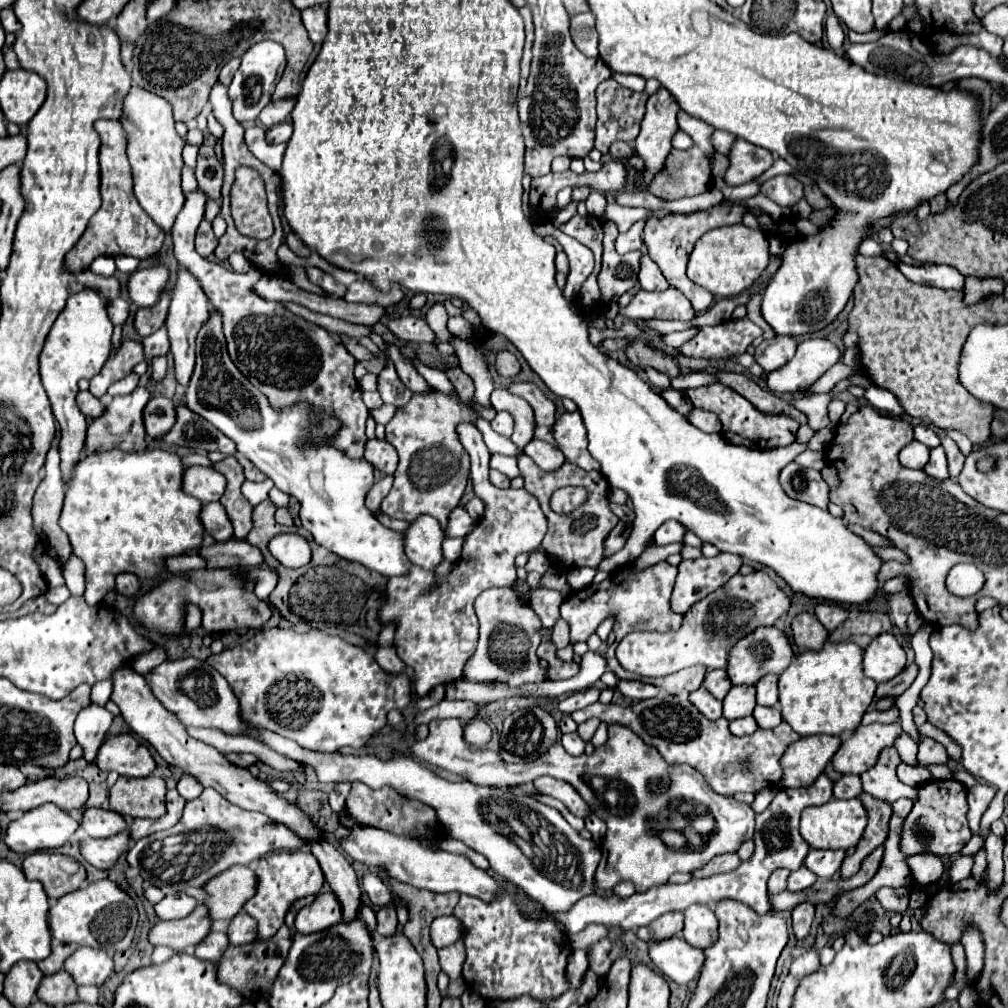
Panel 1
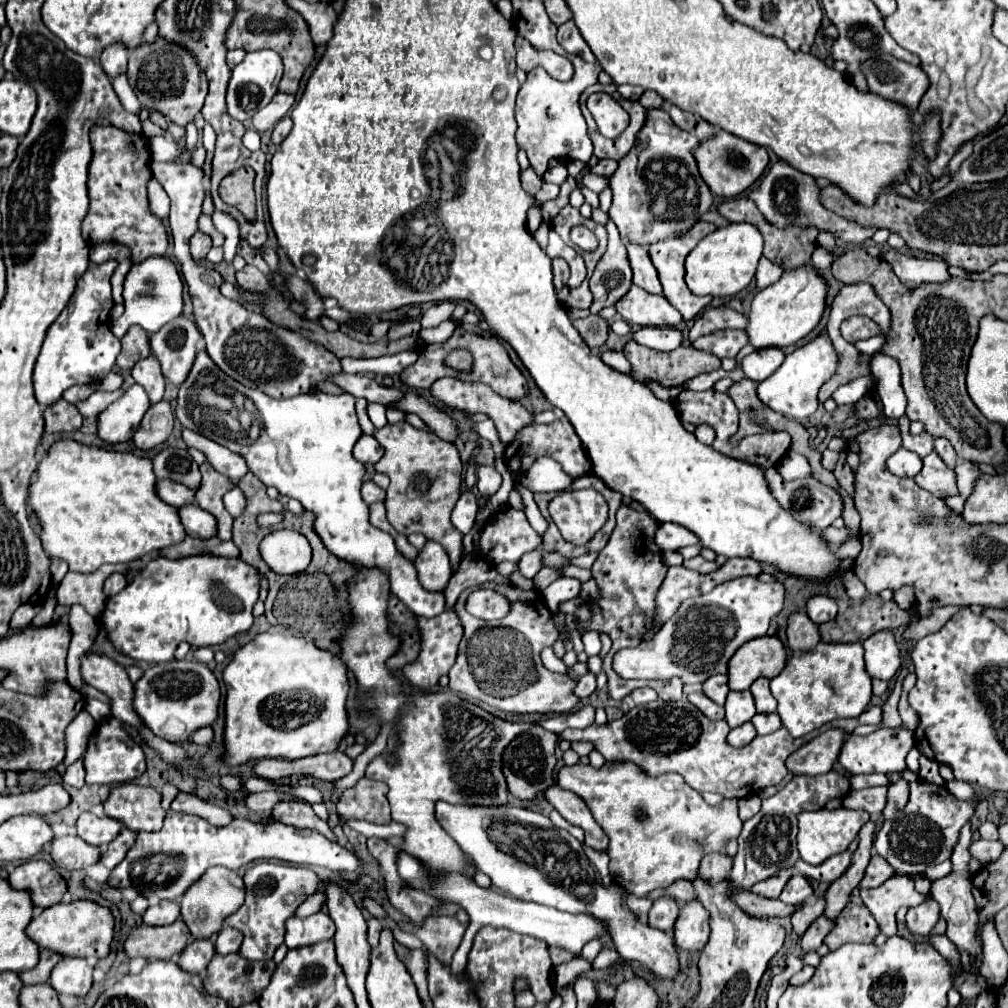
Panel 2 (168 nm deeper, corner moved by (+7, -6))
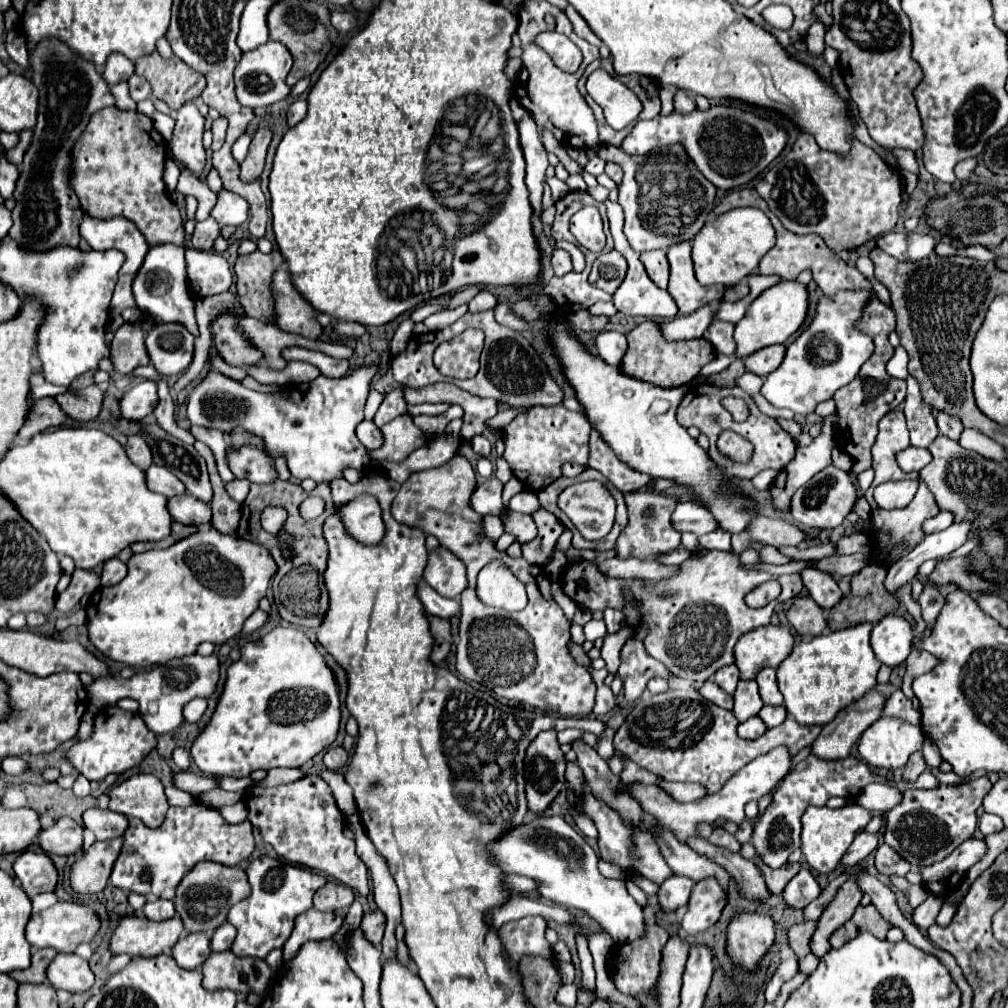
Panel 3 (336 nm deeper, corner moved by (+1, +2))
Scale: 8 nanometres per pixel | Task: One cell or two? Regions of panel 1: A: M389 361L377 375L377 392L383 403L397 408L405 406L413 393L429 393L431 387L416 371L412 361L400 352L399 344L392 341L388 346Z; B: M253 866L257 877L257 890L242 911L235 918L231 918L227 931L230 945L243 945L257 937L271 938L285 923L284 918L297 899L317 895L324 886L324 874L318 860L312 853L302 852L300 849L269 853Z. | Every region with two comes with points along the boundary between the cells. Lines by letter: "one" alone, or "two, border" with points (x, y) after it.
A: two, border (388, 362), (393, 365), (397, 377), (413, 392)
B: two, border (243, 908), (257, 921), (257, 936)

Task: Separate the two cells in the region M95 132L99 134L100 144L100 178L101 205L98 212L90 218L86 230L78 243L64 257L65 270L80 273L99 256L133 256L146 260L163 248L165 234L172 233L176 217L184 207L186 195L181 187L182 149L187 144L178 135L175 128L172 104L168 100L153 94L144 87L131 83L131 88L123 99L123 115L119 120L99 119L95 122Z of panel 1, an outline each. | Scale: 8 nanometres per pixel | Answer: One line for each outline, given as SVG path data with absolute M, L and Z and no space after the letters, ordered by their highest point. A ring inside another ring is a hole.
M131 83L131 88L123 99L123 115L119 122L121 122L127 135L126 154L132 170L135 197L145 214L148 214L165 234L170 234L178 213L184 207L186 198L181 187L181 175L182 168L185 166L182 159L182 149L187 144L185 139L178 135L175 128L172 104L168 100L144 89L144 87Z
M99 119L95 122L95 132L100 135L102 142L99 147L102 202L78 243L64 257L65 270L74 275L89 268L99 256L133 256L138 260L146 260L158 255L165 240L165 233L145 214L133 192L132 170L126 154L127 135L121 122Z

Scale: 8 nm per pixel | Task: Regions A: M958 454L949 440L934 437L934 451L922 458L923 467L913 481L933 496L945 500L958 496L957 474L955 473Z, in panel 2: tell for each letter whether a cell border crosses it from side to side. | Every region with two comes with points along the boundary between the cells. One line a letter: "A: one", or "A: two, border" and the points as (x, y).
A: two, border (933, 451), (943, 460), (953, 469)

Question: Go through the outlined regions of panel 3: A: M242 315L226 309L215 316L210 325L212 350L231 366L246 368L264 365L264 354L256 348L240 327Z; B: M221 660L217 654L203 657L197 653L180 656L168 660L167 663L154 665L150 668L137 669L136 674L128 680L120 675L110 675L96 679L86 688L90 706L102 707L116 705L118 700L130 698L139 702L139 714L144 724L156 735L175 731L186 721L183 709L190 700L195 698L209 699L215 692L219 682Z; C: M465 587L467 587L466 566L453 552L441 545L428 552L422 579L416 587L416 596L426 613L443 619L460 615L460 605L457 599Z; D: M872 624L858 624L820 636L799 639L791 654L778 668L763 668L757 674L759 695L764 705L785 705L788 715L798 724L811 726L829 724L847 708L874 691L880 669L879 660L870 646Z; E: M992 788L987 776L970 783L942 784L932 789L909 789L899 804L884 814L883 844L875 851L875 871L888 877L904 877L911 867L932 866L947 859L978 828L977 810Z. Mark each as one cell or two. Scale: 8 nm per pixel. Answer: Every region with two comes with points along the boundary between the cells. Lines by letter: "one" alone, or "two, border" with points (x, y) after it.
A: one
B: one
C: two, border (422, 579), (441, 595), (456, 600)
D: two, border (776, 669), (776, 682), (784, 704)
E: two, border (884, 843), (898, 853), (912, 866)

